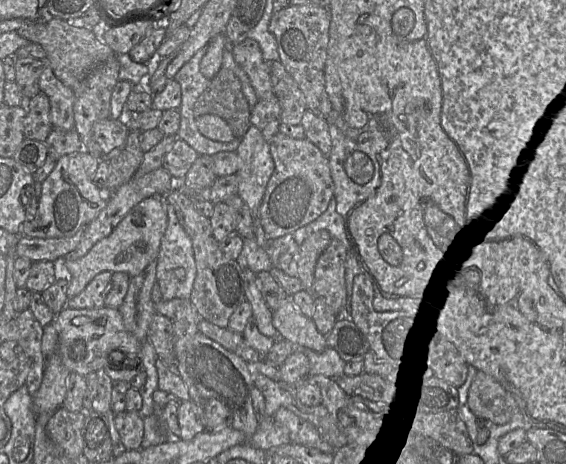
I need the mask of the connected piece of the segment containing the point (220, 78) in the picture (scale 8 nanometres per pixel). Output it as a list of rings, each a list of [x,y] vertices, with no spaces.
[[[221,67],[210,85],[194,104],[194,116],[213,114],[223,118],[236,138],[242,138],[251,126],[251,108],[241,82],[230,70]]]

